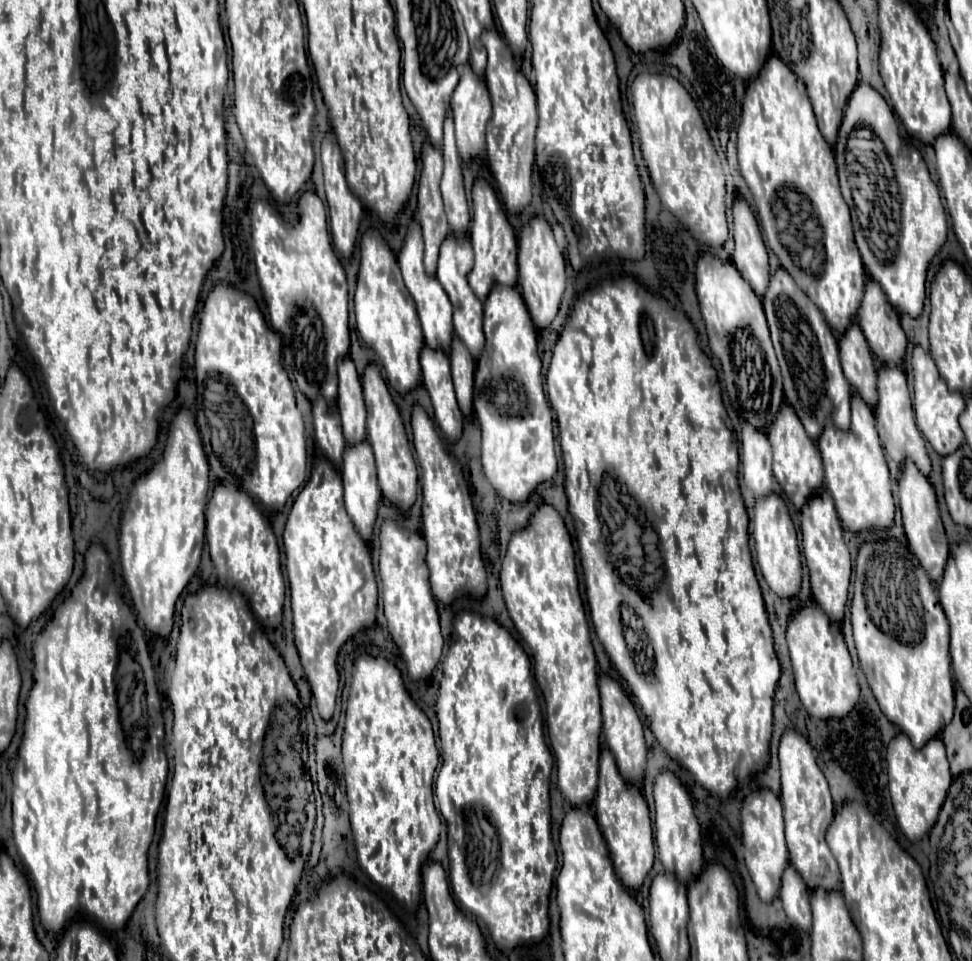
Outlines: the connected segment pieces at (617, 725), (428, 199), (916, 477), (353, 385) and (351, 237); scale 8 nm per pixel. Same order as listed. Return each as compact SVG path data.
M607 674L599 676L599 692L601 692L601 712L603 712L603 732L605 732L605 742L609 746L609 750L613 752L619 772L625 780L633 782L633 784L641 784L643 780L643 772L645 772L645 762L647 762L647 746L645 746L645 738L643 738L643 724L641 718L631 702L631 698L627 696L625 688L621 686L621 682L613 680Z
M425 142L421 152L423 172L419 182L419 222L423 226L423 242L425 242L425 270L427 274L435 274L439 246L449 234L449 222L443 210L443 198L439 192L439 182L443 174L443 156L441 150L433 144Z
M905 460L901 464L899 472L899 502L901 502L901 514L903 514L903 526L909 540L909 548L913 548L913 554L921 560L921 566L929 574L933 582L939 582L945 570L945 560L949 558L949 542L945 536L945 528L941 522L939 506L937 506L937 494L925 474L911 462Z
M349 356L339 360L339 414L345 432L345 440L349 444L357 444L357 440L365 440L365 402L363 402L363 386L357 374L357 368Z
M327 132L321 144L321 162L323 162L323 174L325 174L325 192L327 192L327 204L329 204L329 224L333 232L333 246L339 254L345 258L351 258L355 248L355 238L359 230L359 220L363 214L361 200L349 190L347 178L345 178L345 162L337 144L337 138L333 132Z

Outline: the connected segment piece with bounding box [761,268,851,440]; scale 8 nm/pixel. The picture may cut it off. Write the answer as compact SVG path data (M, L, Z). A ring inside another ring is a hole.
M779 268L775 274L771 274L769 288L761 302L783 374L785 400L795 408L807 434L817 440L827 416L833 418L837 428L849 428L851 386L841 370L837 340L827 326L825 316L821 316L821 310L793 284L793 278L789 272L785 272L785 268Z

